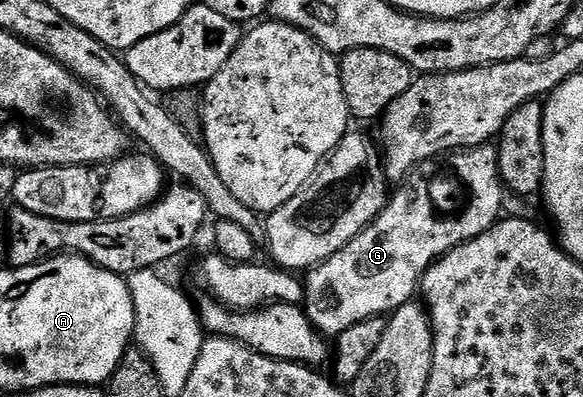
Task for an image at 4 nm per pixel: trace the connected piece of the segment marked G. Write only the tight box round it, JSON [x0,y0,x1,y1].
[302,145,506,337]

